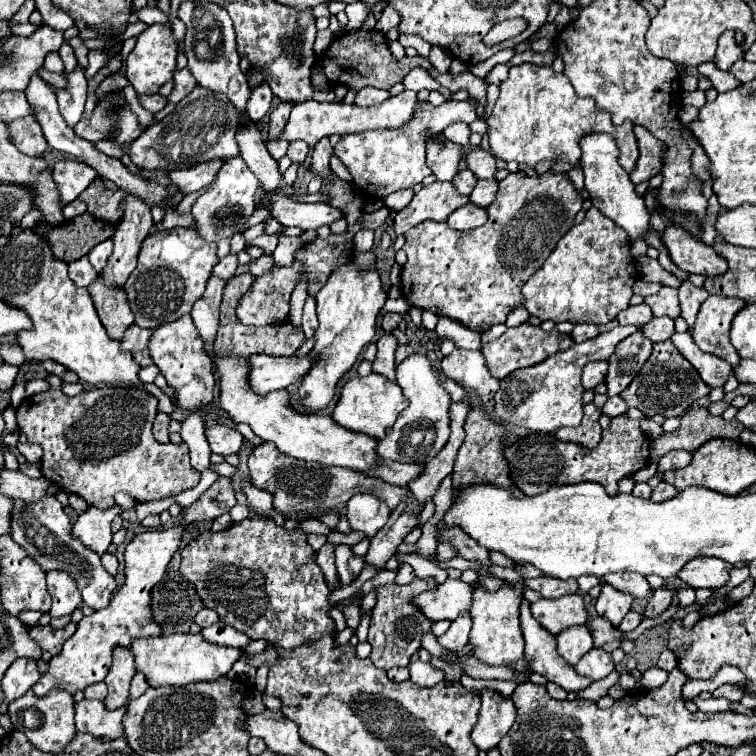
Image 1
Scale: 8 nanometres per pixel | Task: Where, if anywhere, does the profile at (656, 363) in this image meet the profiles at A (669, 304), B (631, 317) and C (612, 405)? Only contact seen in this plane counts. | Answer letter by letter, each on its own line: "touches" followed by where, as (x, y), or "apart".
A: apart
B: apart
C: touches (623, 399)

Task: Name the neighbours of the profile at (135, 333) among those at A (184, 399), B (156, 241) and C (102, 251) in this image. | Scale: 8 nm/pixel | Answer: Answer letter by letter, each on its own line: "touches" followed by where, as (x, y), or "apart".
A: touches (149, 338)
B: touches (141, 327)
C: apart

